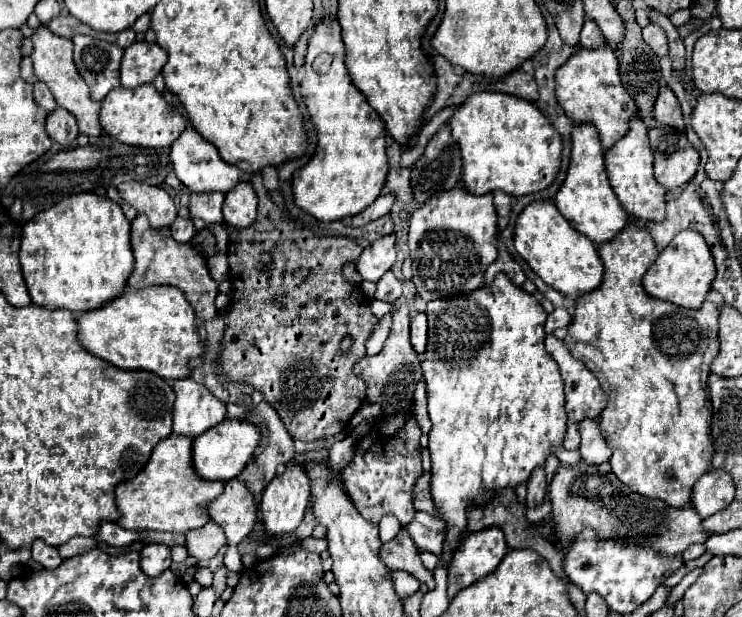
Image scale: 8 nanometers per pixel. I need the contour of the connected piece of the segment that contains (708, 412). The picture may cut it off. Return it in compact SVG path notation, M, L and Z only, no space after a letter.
M634 223L628 225L622 233L618 233L612 241L608 241L604 245L598 245L598 253L600 253L600 259L604 263L604 281L602 281L602 285L596 291L586 293L586 295L582 295L576 301L574 319L572 319L572 325L568 327L568 335L566 335L564 343L568 347L568 351L572 353L572 357L580 359L596 375L596 379L600 381L600 385L608 391L610 401L608 401L608 407L604 409L604 413L600 415L600 429L602 429L608 445L612 447L612 459L610 459L612 473L624 485L628 485L634 493L640 493L640 495L646 495L646 497L652 497L652 499L660 499L660 501L664 501L670 507L682 509L682 507L690 505L694 483L704 473L712 471L712 449L714 449L714 445L712 445L712 431L710 431L712 429L712 419L710 419L712 417L712 403L710 403L710 397L708 397L706 379L708 379L708 365L712 363L712 359L718 353L718 315L720 315L720 307L706 301L702 305L702 309L692 311L692 309L684 309L684 307L678 307L678 305L672 305L672 303L664 303L660 299L650 297L644 291L644 287L642 287L640 281L642 281L642 275L648 271L648 267L656 261L658 249L656 249L650 233L646 229L636 227Z

